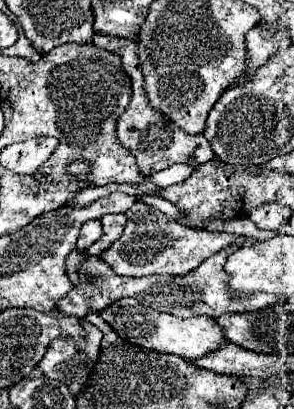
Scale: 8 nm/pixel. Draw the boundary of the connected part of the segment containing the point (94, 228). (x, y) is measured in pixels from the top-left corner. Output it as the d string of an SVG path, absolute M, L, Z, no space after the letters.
M85 221L81 225L81 233L79 233L79 239L77 239L77 249L87 251L99 237L101 237L101 223L99 221Z

